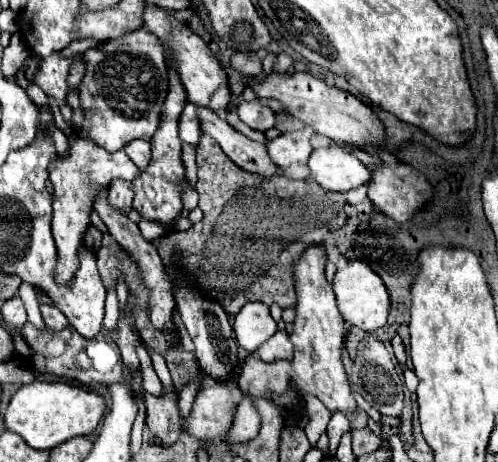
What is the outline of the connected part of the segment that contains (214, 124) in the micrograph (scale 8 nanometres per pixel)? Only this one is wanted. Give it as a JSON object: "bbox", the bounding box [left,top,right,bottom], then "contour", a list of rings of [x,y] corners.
{"bbox":[198,107,278,179],"contour":[[[200,107],[198,109],[200,121],[202,121],[202,133],[214,137],[220,145],[222,151],[244,171],[256,173],[262,179],[270,179],[278,173],[278,167],[270,161],[266,143],[256,143],[238,133],[228,125],[226,119],[218,117],[214,111]]]}

